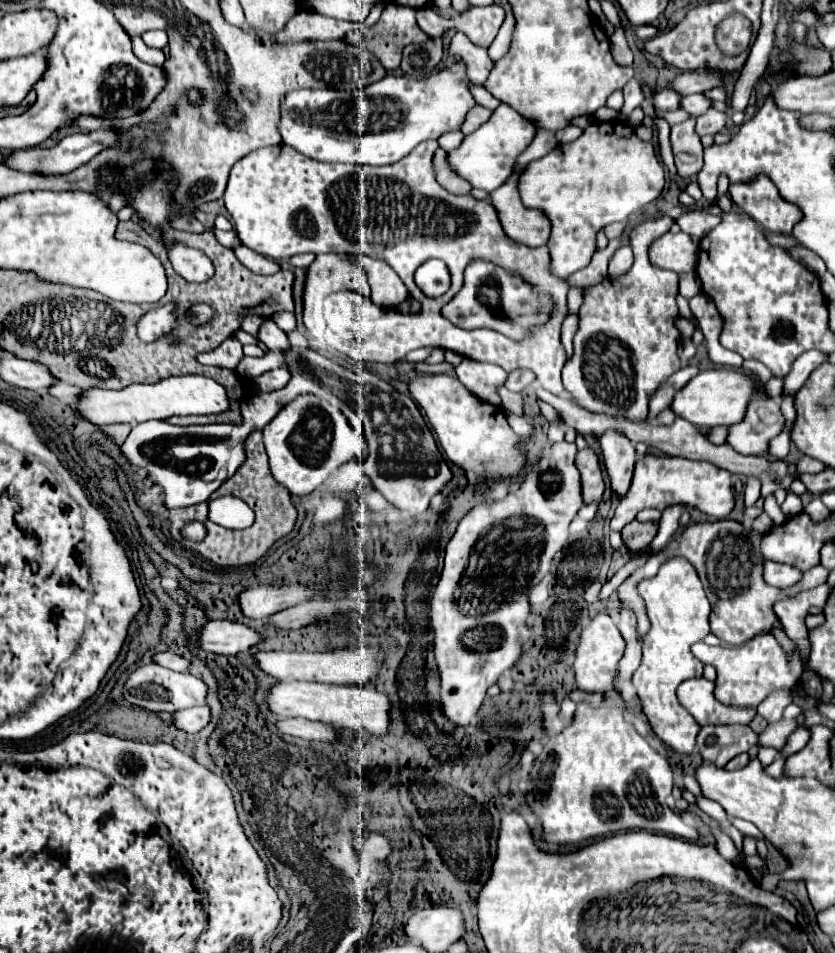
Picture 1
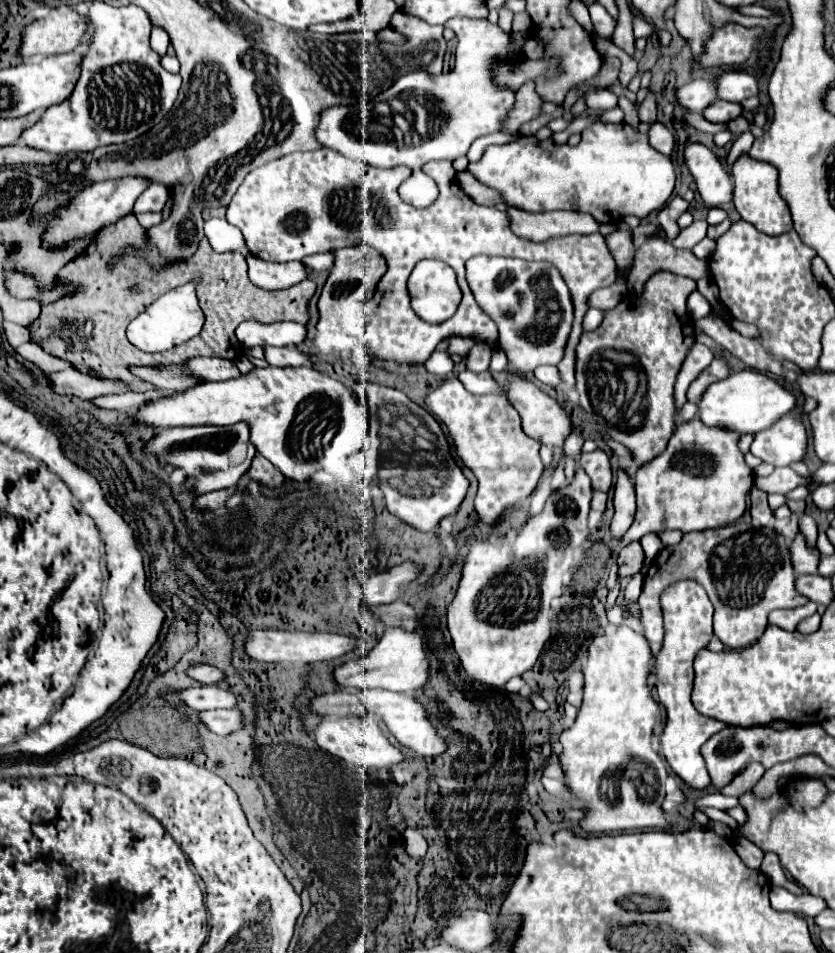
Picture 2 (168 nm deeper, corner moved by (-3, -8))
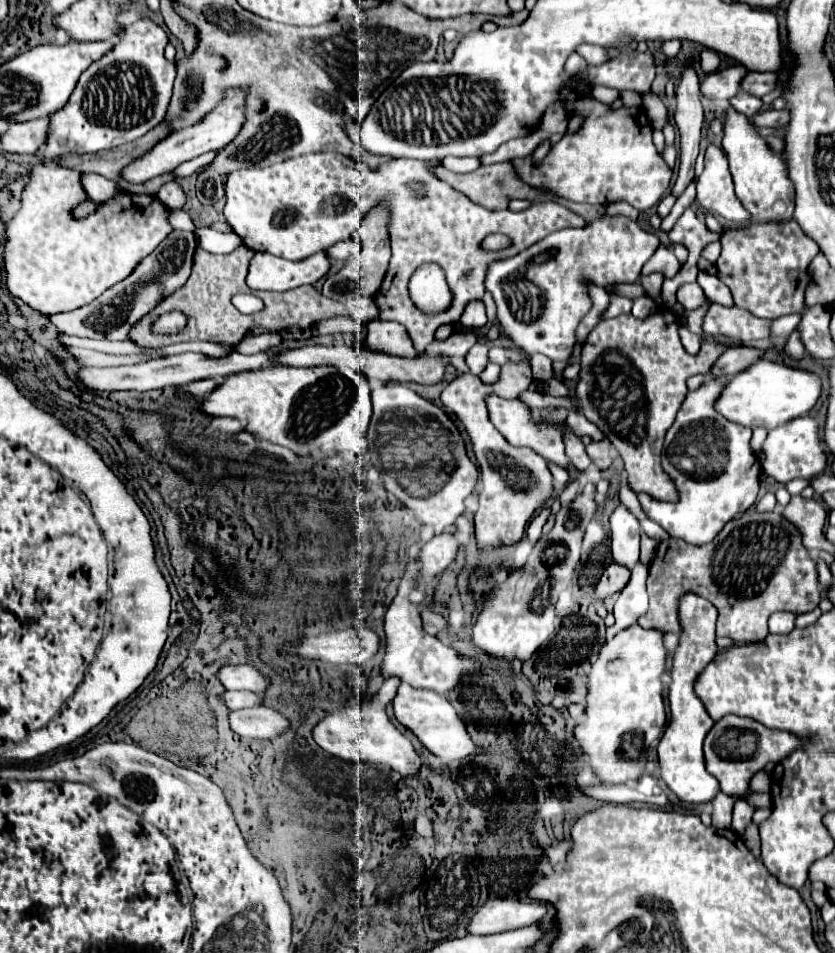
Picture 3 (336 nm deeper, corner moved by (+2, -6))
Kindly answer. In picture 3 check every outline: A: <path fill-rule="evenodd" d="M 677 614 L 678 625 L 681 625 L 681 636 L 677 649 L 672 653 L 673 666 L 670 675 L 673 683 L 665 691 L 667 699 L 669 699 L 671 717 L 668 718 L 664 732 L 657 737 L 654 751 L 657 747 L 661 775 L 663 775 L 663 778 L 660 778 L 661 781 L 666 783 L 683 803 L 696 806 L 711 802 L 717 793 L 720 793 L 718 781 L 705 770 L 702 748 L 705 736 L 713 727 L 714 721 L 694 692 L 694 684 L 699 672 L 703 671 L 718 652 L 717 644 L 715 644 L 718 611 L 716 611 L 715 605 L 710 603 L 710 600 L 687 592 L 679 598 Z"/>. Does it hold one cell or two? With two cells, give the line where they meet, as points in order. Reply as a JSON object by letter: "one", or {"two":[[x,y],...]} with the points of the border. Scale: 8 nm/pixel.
{"A":"one"}

